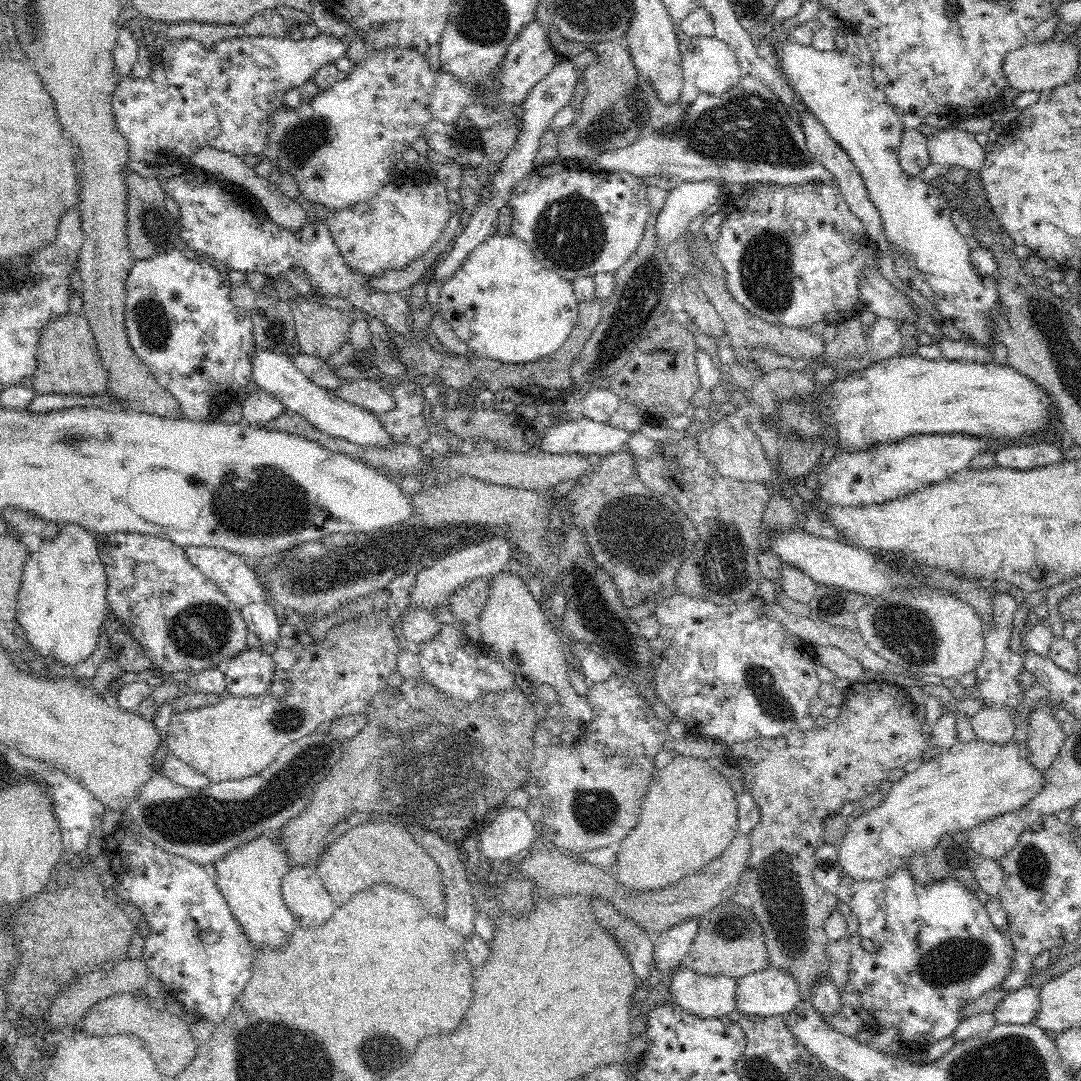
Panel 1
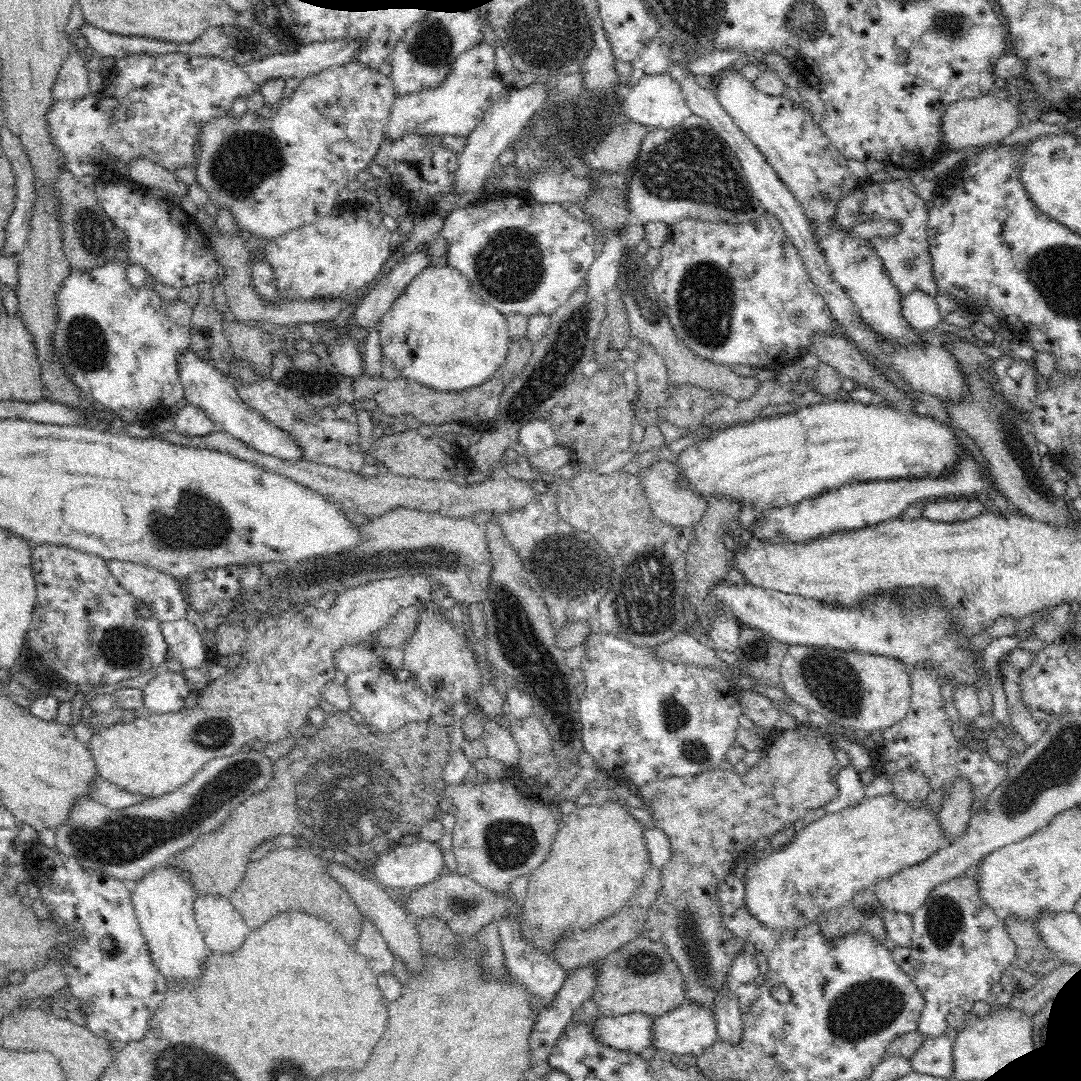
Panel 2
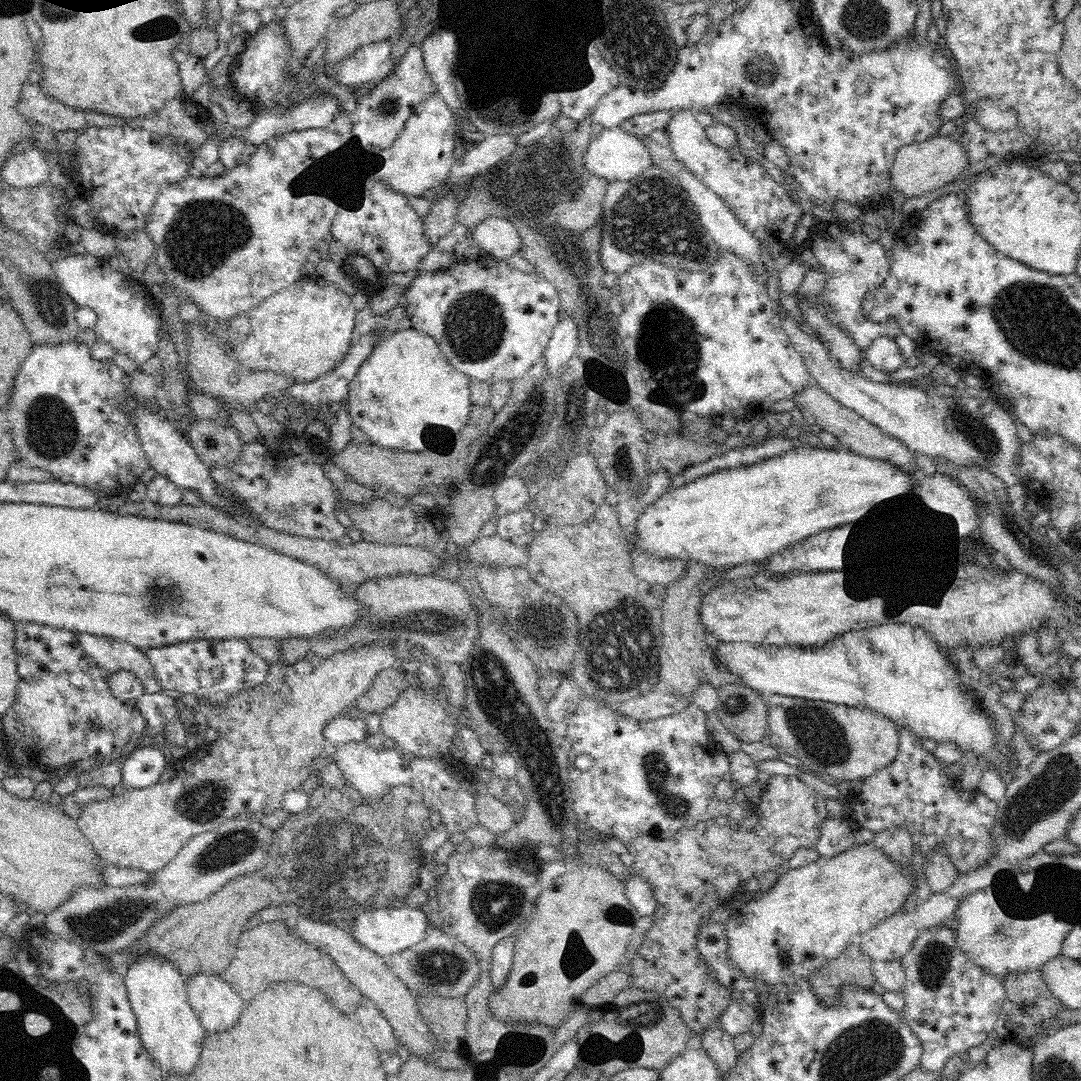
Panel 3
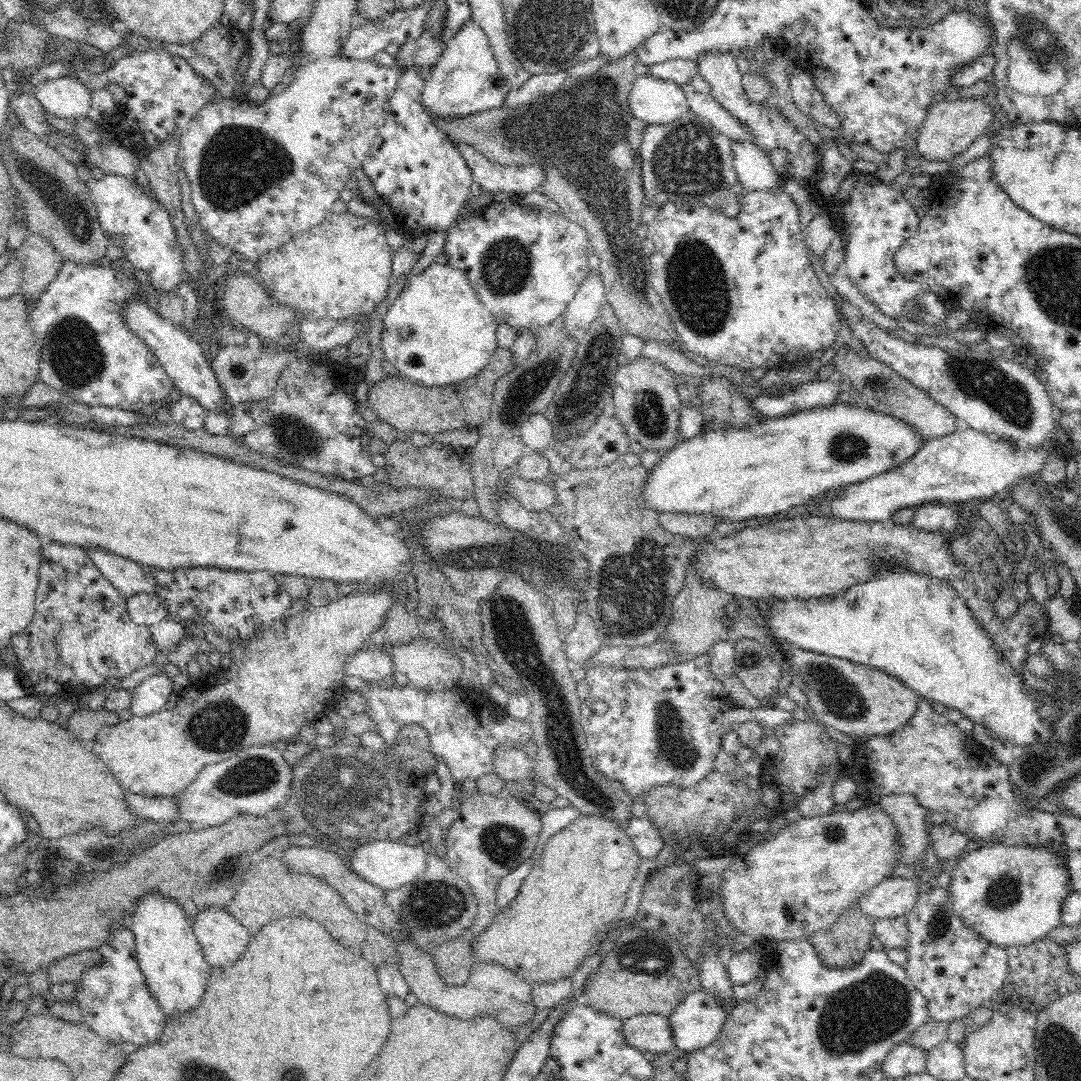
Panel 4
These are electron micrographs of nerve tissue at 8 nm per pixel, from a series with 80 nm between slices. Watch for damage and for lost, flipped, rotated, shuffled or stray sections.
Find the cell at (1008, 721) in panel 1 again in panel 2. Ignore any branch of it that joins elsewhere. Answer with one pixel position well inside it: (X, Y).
(912, 786)

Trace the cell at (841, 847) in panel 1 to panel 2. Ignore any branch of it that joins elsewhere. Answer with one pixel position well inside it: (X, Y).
(826, 865)

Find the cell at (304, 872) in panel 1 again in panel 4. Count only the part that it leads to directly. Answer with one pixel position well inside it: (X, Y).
(222, 939)

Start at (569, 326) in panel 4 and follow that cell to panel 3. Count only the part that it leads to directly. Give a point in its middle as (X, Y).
(562, 347)

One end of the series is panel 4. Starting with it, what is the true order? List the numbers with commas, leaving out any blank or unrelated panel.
4, 3, 2, 1

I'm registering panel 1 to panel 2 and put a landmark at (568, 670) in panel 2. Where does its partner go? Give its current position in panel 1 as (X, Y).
(643, 635)

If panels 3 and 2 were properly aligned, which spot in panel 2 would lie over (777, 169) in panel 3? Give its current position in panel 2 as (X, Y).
(817, 121)

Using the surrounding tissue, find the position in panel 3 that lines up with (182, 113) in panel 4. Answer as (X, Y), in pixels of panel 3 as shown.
(143, 187)

